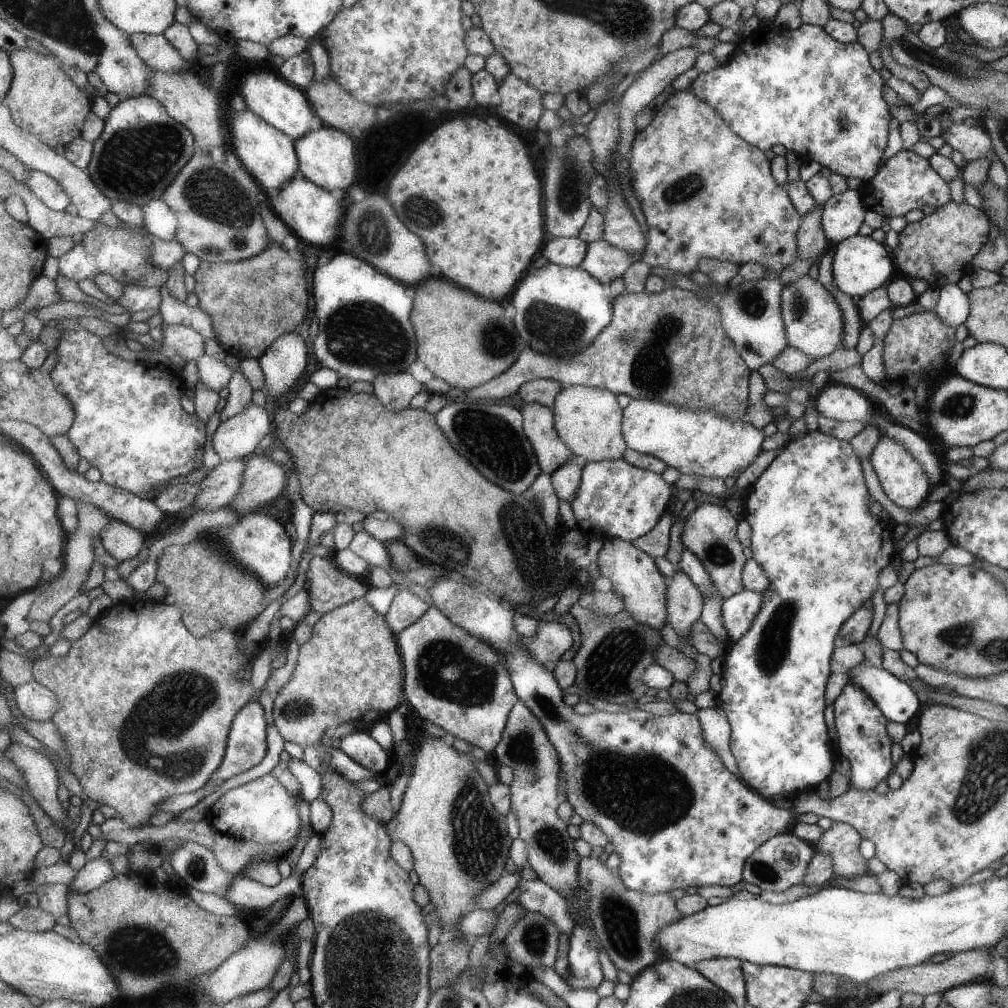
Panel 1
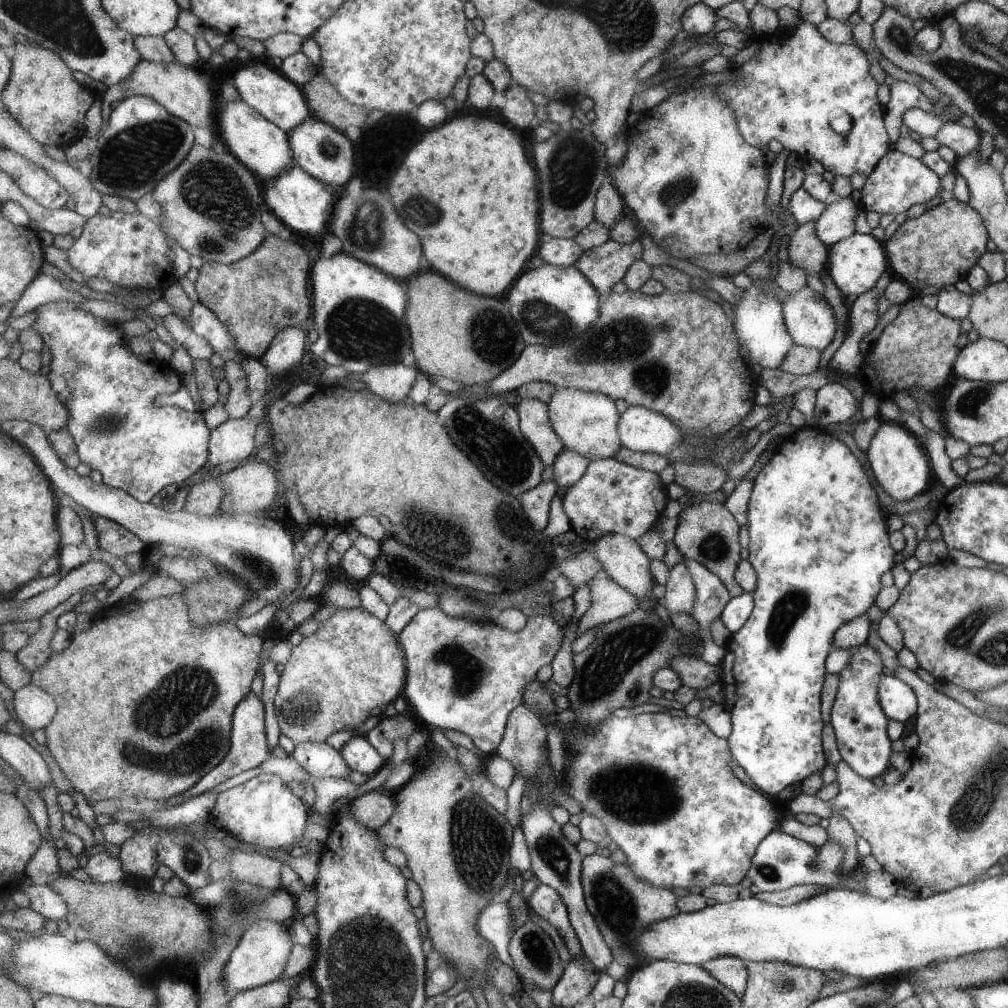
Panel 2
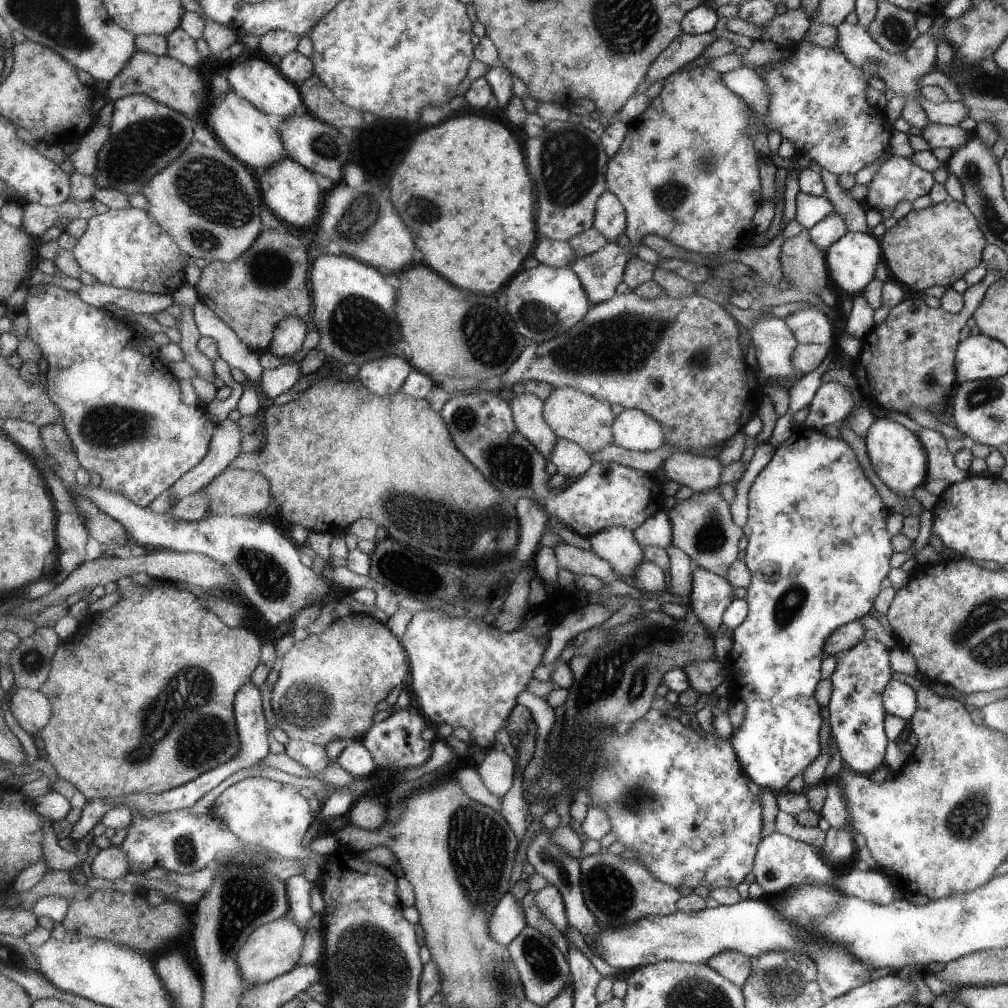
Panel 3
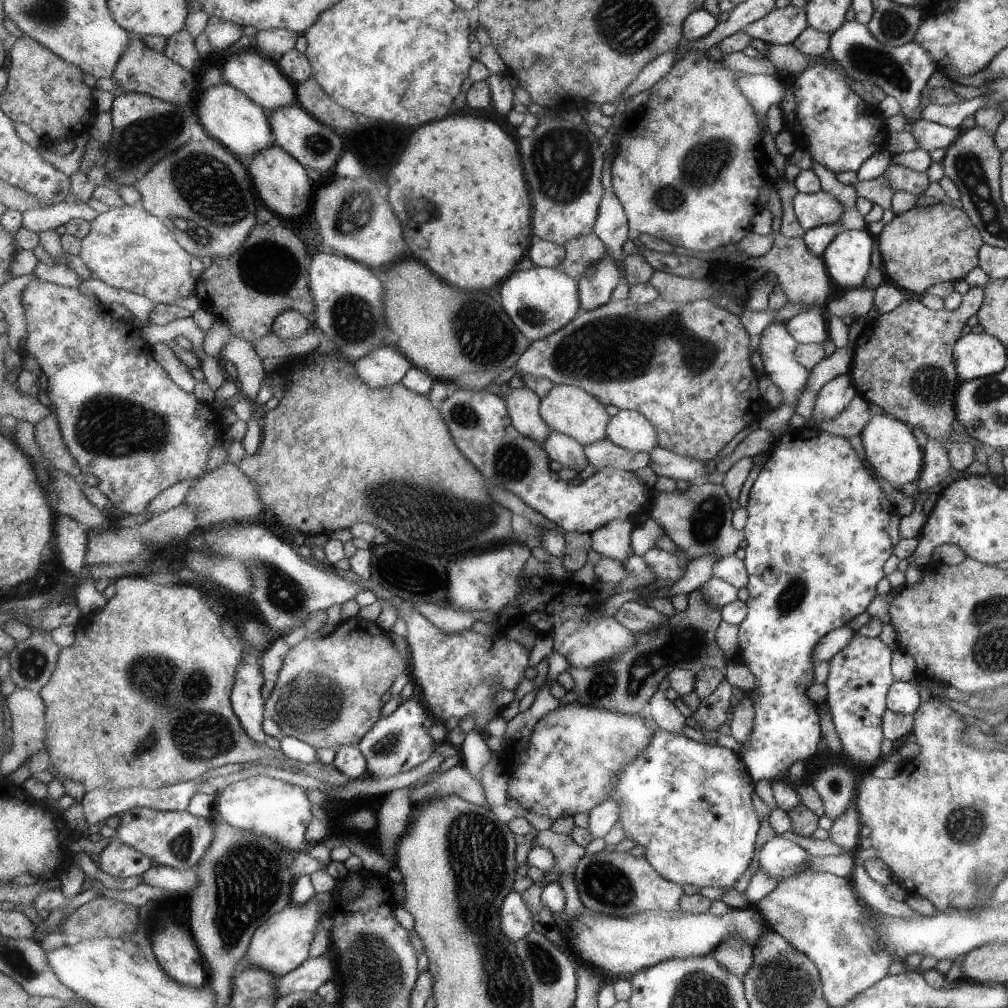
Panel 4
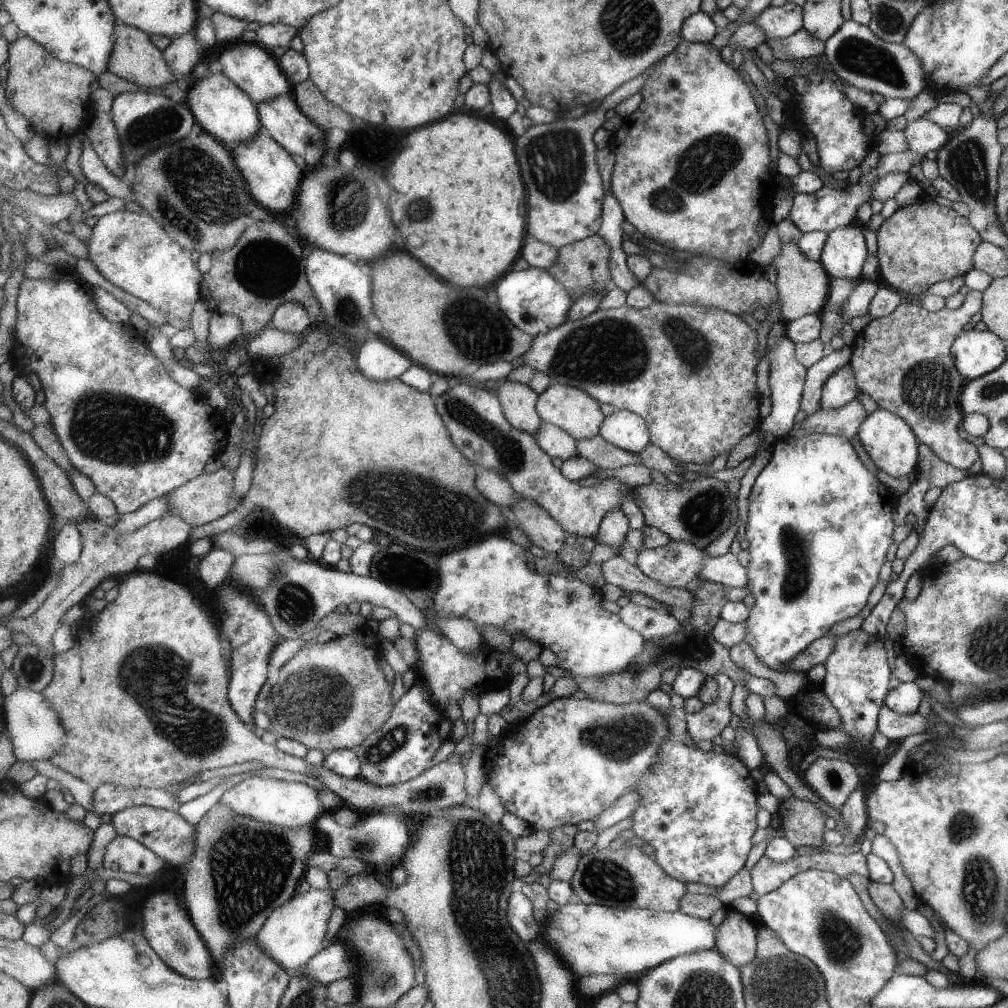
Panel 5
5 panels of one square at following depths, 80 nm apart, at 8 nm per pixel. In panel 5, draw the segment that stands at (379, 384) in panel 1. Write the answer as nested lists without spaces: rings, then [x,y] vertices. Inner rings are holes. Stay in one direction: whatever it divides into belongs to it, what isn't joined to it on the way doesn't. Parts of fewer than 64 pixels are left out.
[[[379,335],[367,339],[356,355],[358,367],[365,376],[383,382],[400,378],[415,364],[407,354]]]

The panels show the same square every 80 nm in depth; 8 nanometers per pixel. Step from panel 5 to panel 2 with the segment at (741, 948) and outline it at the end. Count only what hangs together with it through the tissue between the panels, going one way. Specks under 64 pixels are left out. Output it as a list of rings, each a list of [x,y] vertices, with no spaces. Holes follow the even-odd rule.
[[[731,955],[720,956],[702,964],[717,980],[731,989],[737,996],[742,996],[747,986],[748,969],[746,961]]]

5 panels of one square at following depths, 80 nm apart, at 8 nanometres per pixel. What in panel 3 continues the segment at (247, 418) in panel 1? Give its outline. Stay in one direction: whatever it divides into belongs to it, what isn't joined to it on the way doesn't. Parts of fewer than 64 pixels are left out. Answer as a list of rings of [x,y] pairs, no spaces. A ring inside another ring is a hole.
[[[233,419],[217,424],[207,456],[191,471],[186,472],[170,488],[177,502],[212,483],[241,454],[243,432]]]

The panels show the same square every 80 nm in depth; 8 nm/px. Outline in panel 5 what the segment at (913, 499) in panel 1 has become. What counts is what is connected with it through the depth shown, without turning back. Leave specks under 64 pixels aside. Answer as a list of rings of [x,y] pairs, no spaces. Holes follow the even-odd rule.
[[[882,408],[875,409],[864,418],[856,434],[865,452],[878,470],[885,472],[891,478],[899,478],[905,475],[912,478],[914,476],[919,441],[901,417]]]

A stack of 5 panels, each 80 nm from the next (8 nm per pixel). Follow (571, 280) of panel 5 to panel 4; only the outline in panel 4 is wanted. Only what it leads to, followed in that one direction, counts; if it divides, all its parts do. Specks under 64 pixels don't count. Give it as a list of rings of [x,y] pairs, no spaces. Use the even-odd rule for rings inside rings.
[[[593,231],[563,244],[567,254],[565,260],[556,266],[561,272],[580,282],[581,278],[608,254],[608,248],[601,237]]]

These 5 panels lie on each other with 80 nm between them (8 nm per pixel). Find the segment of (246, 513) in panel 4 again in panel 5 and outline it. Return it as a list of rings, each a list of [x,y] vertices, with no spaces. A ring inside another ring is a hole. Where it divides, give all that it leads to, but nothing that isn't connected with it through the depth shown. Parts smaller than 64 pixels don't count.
[[[221,467],[214,473],[203,473],[196,479],[190,480],[187,484],[168,493],[171,502],[168,513],[183,516],[184,520],[187,521],[192,528],[201,526],[201,524],[207,524],[207,522],[211,522],[211,520],[217,520],[217,518],[229,514],[229,511],[234,510],[242,501],[237,500],[237,496],[235,496],[233,478],[235,478],[233,471]]]

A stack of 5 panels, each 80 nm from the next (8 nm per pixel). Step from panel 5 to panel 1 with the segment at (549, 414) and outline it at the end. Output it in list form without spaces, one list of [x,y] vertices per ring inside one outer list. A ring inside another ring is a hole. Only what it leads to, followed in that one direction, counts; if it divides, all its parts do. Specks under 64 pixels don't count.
[[[571,385],[557,395],[553,410],[556,429],[575,455],[589,463],[624,458],[628,444],[622,429],[624,409],[619,406],[617,394],[599,387]]]

